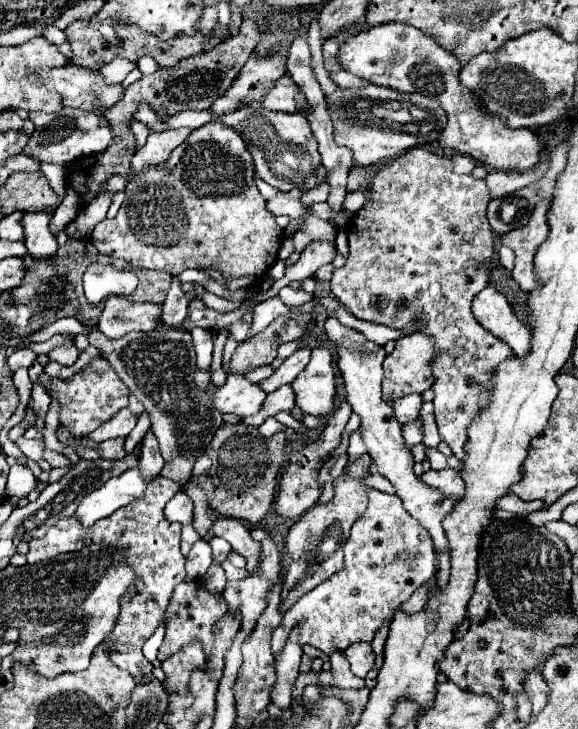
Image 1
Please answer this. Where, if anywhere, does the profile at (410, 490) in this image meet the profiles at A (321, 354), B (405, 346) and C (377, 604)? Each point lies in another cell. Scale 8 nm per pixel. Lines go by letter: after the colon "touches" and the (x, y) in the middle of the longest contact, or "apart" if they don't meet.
A: touches (334, 361)
B: touches (381, 382)
C: touches (423, 527)

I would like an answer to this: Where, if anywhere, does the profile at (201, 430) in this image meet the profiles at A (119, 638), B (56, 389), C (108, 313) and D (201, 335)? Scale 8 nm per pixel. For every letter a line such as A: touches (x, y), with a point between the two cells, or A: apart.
A: touches (171, 479)
B: touches (116, 373)
C: touches (125, 334)
D: touches (193, 348)

